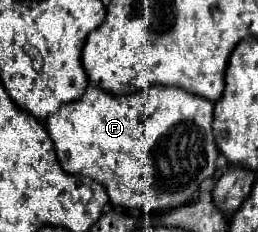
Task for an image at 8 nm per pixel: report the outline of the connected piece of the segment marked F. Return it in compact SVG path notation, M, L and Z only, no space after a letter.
M87 86L79 102L59 106L59 110L47 118L45 126L55 144L57 160L67 174L87 176L103 184L115 206L155 212L189 204L195 200L199 184L215 172L219 152L215 150L211 122L213 102L181 88L149 86L147 90L129 96L115 96L105 90L97 90L97 86Z

